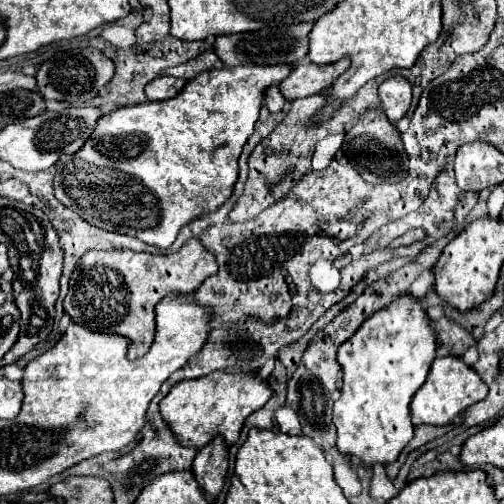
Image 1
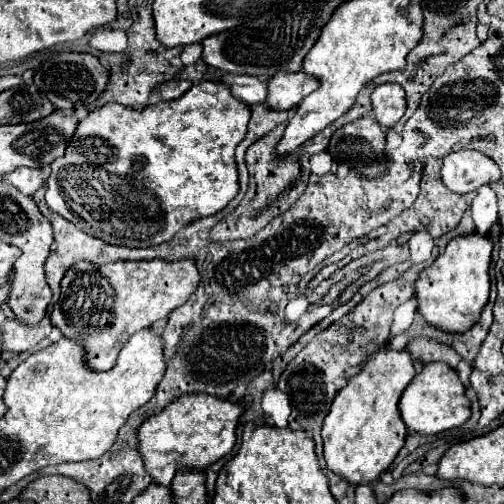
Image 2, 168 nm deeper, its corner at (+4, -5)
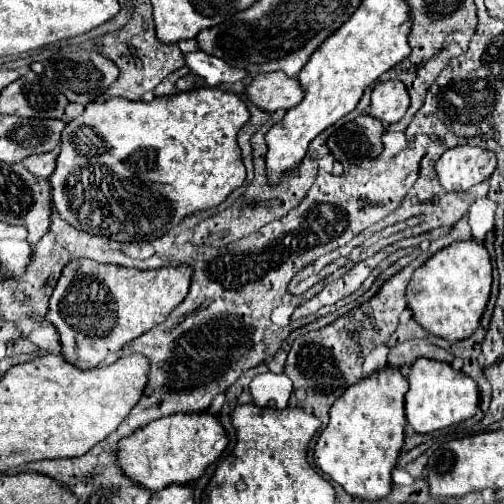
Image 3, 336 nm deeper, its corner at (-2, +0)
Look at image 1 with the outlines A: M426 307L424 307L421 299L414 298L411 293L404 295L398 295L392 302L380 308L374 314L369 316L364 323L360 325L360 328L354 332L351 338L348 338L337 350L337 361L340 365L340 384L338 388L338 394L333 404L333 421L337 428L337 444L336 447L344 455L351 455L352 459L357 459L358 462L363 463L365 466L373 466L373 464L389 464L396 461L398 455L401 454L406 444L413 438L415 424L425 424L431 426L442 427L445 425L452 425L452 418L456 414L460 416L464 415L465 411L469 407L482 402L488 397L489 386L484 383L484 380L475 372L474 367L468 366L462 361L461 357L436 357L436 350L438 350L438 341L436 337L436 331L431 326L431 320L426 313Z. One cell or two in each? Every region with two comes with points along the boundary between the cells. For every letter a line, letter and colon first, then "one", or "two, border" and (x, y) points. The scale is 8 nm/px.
A: two, border (436, 357), (431, 362), (425, 379), (411, 398), (409, 404), (409, 412), (414, 424)

